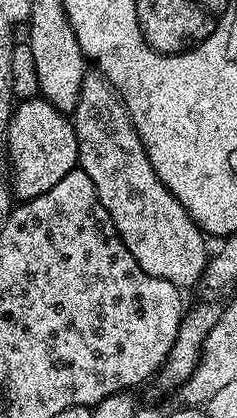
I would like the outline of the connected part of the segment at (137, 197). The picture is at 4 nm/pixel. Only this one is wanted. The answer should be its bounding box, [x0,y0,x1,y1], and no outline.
[73,72,209,288]

